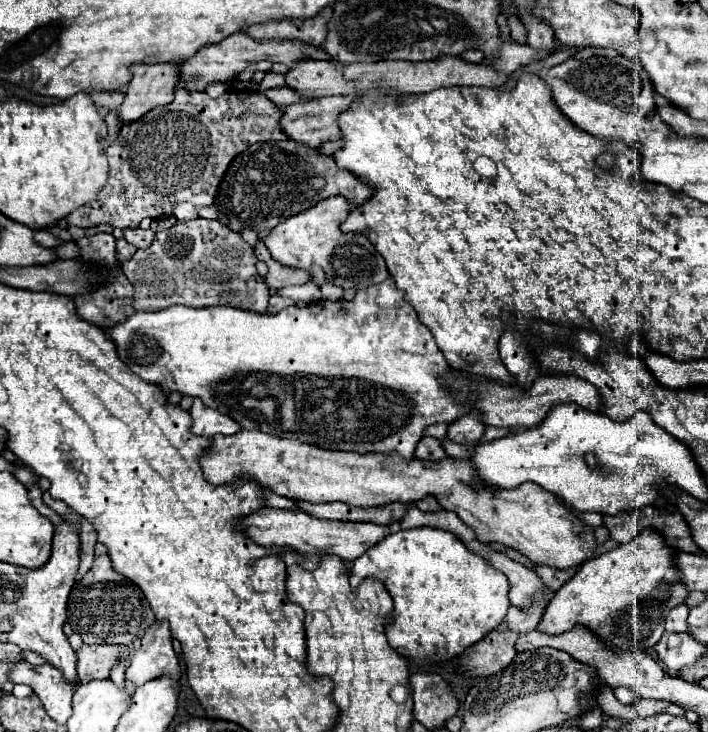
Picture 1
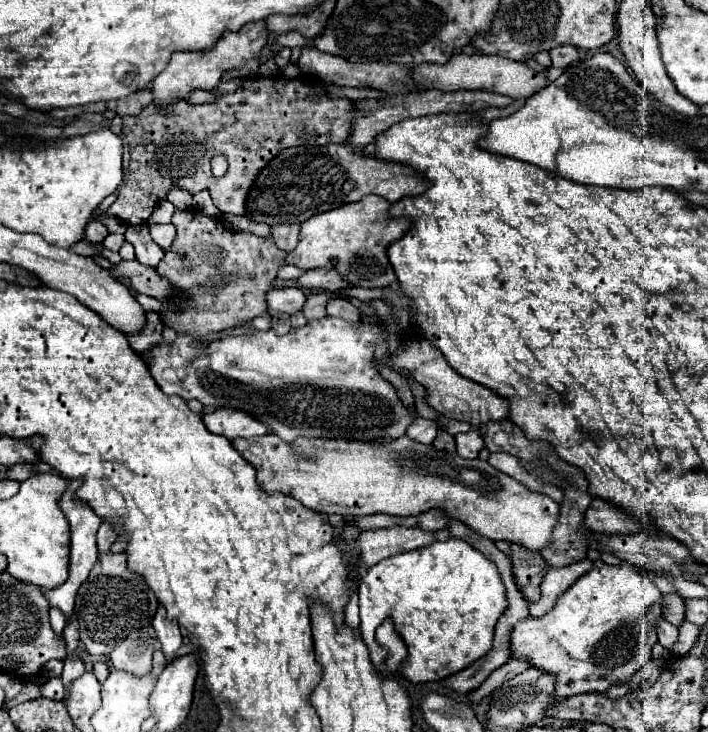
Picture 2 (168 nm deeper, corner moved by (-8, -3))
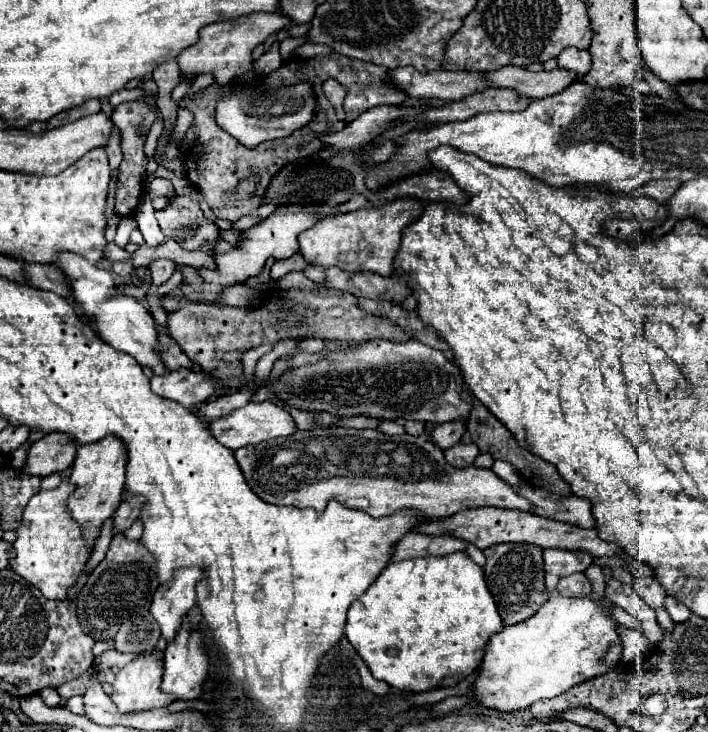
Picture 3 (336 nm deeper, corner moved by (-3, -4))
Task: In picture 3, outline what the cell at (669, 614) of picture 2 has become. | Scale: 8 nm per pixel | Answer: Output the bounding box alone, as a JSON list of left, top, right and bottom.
[634,578,666,608]

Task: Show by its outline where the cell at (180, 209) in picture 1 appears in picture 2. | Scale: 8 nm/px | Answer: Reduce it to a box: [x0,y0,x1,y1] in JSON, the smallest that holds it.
[167,187,193,211]

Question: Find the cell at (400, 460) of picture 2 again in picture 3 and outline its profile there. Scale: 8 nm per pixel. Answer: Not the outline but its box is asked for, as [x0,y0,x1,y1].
[234,428,532,518]

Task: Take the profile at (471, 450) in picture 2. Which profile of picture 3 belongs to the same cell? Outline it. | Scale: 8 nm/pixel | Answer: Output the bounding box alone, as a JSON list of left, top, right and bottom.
[444,444,478,468]

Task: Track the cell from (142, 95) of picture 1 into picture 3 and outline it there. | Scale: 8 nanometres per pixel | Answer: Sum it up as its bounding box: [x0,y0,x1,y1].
[178,12,290,86]

